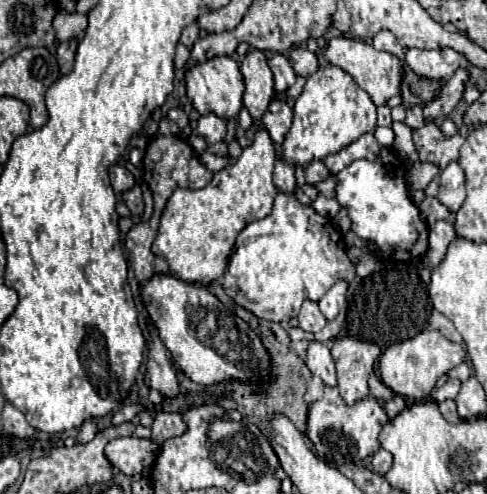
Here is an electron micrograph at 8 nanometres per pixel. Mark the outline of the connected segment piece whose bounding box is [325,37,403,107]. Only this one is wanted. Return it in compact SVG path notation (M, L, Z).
M333 37L325 49L325 59L331 63L331 65L337 65L341 67L343 71L347 71L355 83L369 93L369 97L373 99L373 103L379 107L379 105L385 105L387 99L399 95L399 83L401 83L401 75L403 75L403 69L401 69L401 61L391 55L391 53L385 53L385 51L377 51L373 45L361 41L361 39L347 39L347 37Z

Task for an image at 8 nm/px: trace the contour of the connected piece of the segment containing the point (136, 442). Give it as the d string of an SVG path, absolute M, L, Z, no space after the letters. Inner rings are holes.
M125 437L125 439L109 441L105 449L105 457L111 461L113 467L133 477L133 475L141 475L145 467L151 467L155 463L157 449L159 445L151 439Z

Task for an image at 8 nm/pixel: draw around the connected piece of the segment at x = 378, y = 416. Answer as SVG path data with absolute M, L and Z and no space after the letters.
M325 387L323 399L315 401L309 409L307 417L307 437L313 443L315 453L331 463L349 463L349 461L361 461L365 457L371 457L379 451L379 433L381 427L389 421L383 405L375 401L375 397L365 397L357 405L349 407L343 403L337 387Z

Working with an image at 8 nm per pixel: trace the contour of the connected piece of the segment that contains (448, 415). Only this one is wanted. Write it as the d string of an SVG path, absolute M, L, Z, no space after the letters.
M443 401L439 403L439 409L441 409L441 415L449 421L449 423L459 423L459 415L457 415L457 407L455 407L455 401Z

